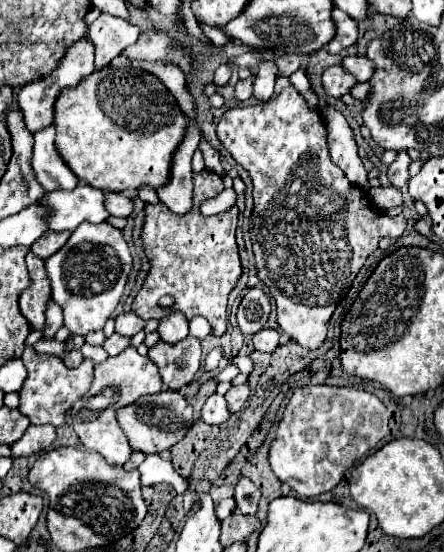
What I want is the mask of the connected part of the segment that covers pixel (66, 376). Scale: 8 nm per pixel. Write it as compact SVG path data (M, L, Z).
M25 347L23 355L23 365L27 369L27 379L19 391L21 403L19 403L19 411L23 415L29 417L29 421L33 425L43 425L43 423L51 423L55 427L65 425L65 417L67 411L89 391L91 381L94 377L95 364L90 359L84 359L79 367L67 369L61 361L61 357L55 355L45 355L45 353L37 353L33 347Z

